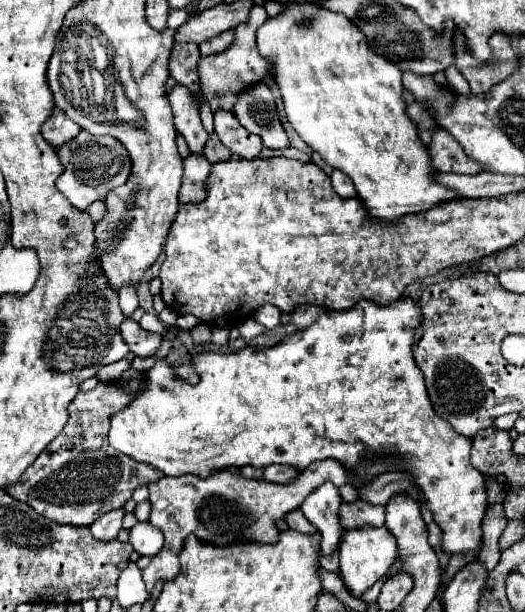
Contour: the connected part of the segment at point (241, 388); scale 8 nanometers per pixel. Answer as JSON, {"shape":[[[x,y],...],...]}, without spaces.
{"shape":[[[402,298],[398,302],[394,302],[392,306],[376,306],[374,302],[362,300],[358,302],[354,308],[350,310],[342,310],[342,312],[328,312],[324,314],[314,326],[284,338],[280,344],[272,346],[272,348],[250,348],[246,346],[240,352],[234,354],[220,354],[220,352],[202,352],[192,356],[194,360],[194,370],[200,374],[200,382],[196,386],[180,380],[174,376],[174,366],[168,366],[166,360],[158,360],[156,366],[152,370],[148,370],[144,376],[148,380],[148,388],[136,396],[136,400],[126,406],[124,410],[120,410],[118,414],[112,416],[112,428],[110,428],[110,446],[120,450],[122,454],[138,460],[138,462],[146,462],[158,470],[162,470],[166,476],[182,476],[182,474],[198,474],[198,476],[206,476],[230,466],[254,466],[254,468],[266,468],[270,464],[288,464],[294,466],[298,470],[306,470],[306,466],[310,466],[312,462],[318,460],[326,460],[326,458],[334,458],[338,462],[342,462],[342,466],[348,472],[354,472],[362,460],[378,460],[378,458],[396,458],[400,460],[400,472],[408,472],[412,484],[416,486],[416,490],[424,496],[428,510],[434,516],[434,522],[442,528],[442,550],[446,554],[480,554],[482,548],[482,518],[486,514],[488,508],[488,500],[486,500],[486,478],[470,464],[470,448],[472,448],[472,440],[458,434],[444,418],[438,418],[438,414],[432,408],[432,402],[426,394],[426,386],[424,386],[424,378],[422,372],[418,370],[414,356],[412,356],[412,338],[414,338],[414,330],[420,326],[420,308],[414,300],[410,298]]]}

